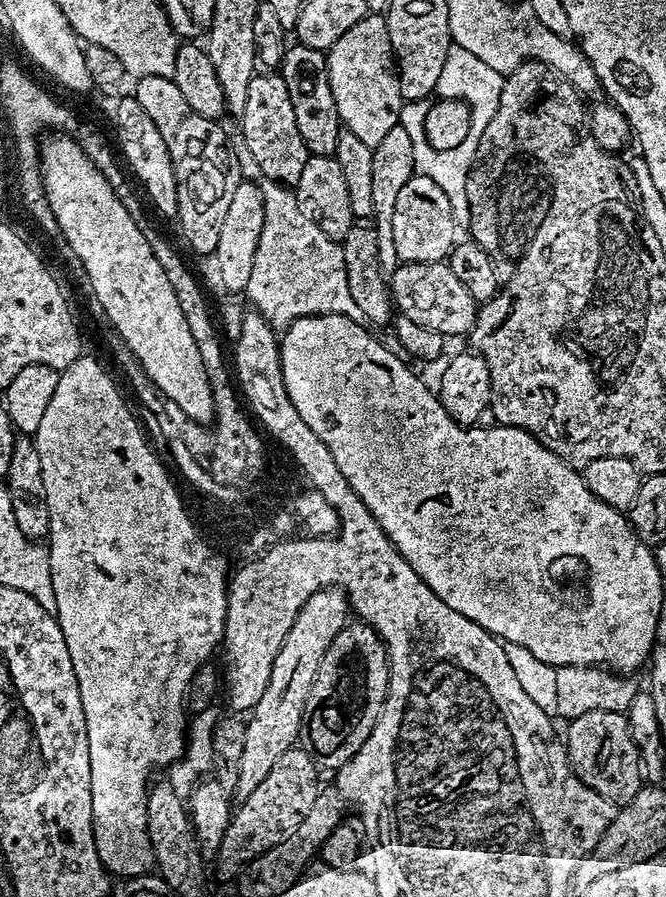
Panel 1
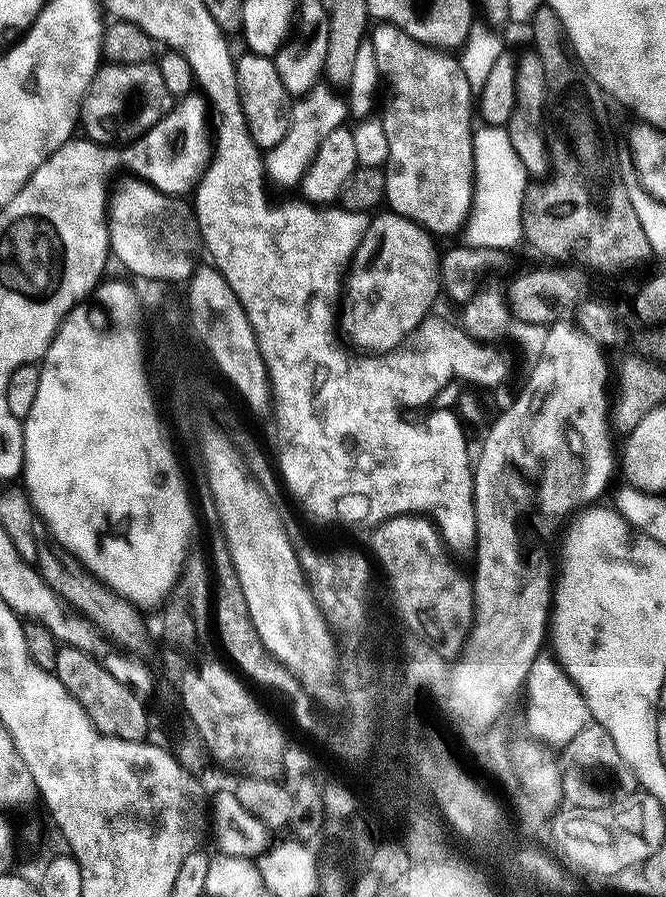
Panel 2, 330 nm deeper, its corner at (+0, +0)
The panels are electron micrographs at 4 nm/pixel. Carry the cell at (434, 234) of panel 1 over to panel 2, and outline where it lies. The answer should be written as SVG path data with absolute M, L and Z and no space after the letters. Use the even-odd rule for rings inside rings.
M391 210L383 211L384 212L378 213L377 216L373 215L371 217L366 233L367 239L369 241L372 239L373 242L376 243L376 253L373 254L372 261L368 264L367 243L362 242L358 245L350 260L350 265L352 264L352 273L350 273L349 276L347 273L346 284L348 280L348 289L344 292L344 332L354 343L357 344L358 347L364 348L360 350L371 350L373 353L385 353L389 349L393 349L400 341L405 339L405 337L407 337L407 335L409 335L409 333L421 323L423 318L429 315L430 309L428 309L428 307L435 302L436 295L440 296L442 292L440 278L441 253L438 250L436 252L436 244L432 241L435 240L433 233L429 232L427 228L423 228L421 224L415 224L410 218L406 218L402 214L398 214Z

